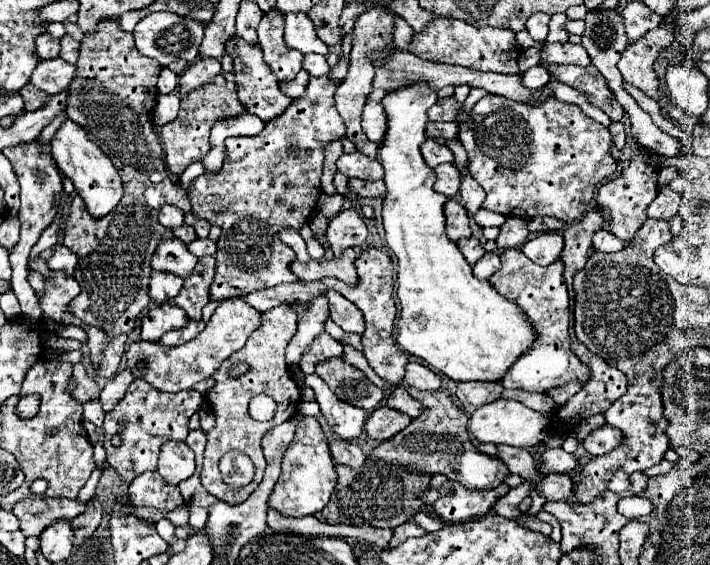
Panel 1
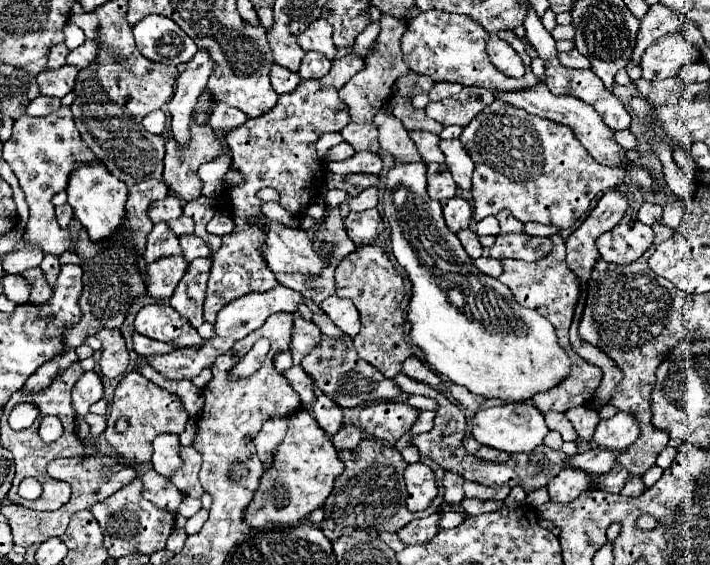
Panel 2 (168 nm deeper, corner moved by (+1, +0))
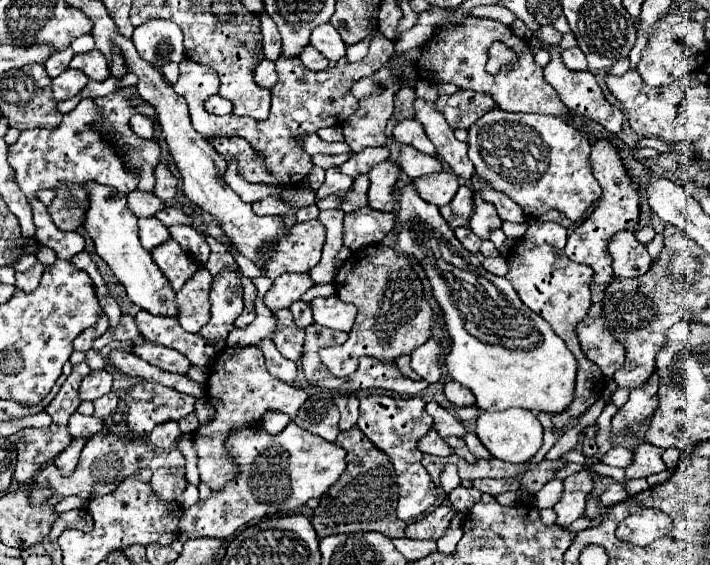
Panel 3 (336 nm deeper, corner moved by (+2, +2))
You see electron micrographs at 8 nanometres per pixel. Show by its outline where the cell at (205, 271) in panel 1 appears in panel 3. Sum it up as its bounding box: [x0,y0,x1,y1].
[176,269,212,333]

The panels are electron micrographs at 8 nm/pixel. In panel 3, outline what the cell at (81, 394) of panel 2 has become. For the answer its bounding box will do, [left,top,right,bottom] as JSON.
[80,369,112,401]

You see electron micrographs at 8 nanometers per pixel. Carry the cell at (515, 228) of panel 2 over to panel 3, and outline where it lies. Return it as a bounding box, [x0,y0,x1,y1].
[472,175,526,223]

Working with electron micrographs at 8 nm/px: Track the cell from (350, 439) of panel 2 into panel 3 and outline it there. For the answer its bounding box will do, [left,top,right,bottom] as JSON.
[336,395,358,429]

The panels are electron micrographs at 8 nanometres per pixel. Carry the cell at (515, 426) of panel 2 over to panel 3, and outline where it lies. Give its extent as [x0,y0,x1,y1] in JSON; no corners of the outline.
[476,409,542,463]

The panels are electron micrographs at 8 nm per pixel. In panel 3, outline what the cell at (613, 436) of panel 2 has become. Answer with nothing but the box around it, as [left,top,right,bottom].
[612,373,658,433]

